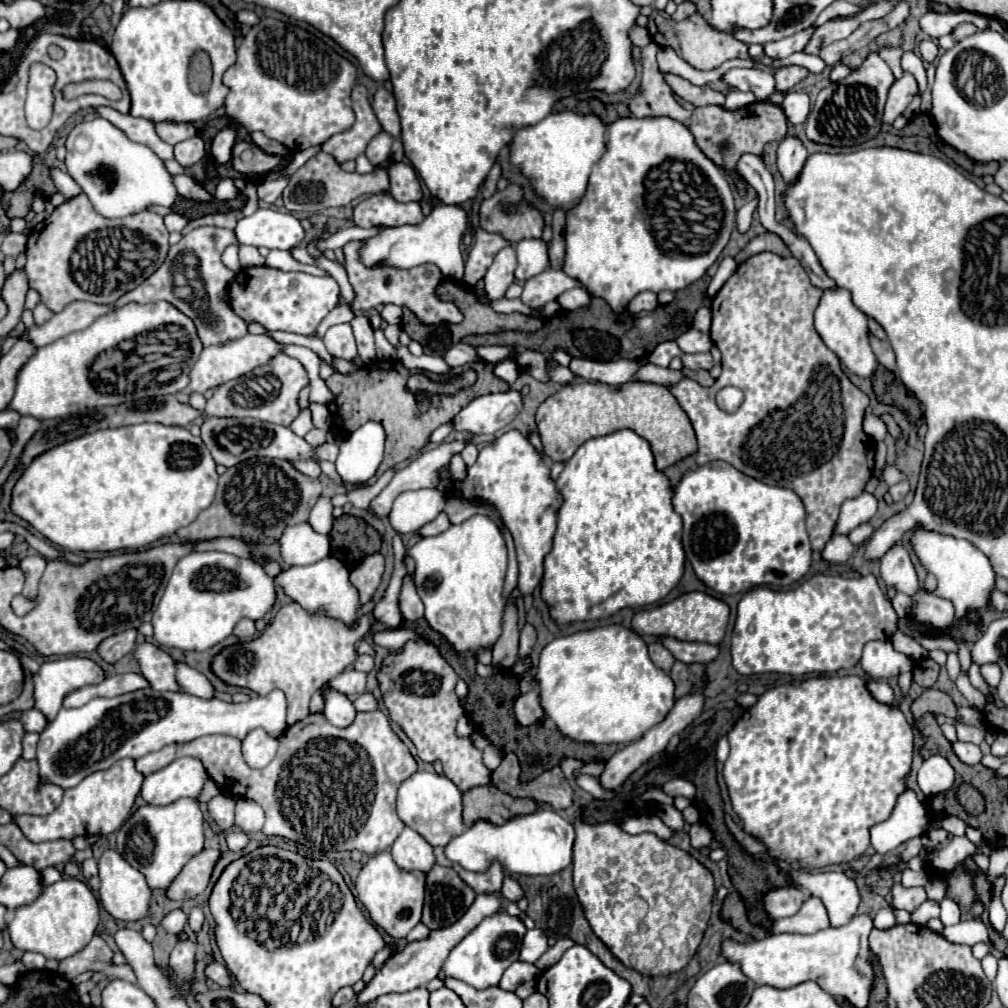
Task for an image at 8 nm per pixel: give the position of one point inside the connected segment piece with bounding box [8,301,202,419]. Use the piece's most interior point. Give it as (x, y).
(55, 382)

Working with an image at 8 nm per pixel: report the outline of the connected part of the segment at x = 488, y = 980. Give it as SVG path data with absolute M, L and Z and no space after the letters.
M498 911L492 917L486 917L474 931L470 931L448 955L444 963L444 973L448 977L456 977L474 989L488 989L488 987L498 987L498 981L506 967L510 963L518 961L520 947L522 947L522 937L526 933L526 927L522 925L520 917L512 917L506 911Z

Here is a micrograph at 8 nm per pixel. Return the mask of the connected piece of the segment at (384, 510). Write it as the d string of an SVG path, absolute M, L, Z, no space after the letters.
M452 441L452 443L438 445L438 449L434 449L434 451L422 453L406 469L402 469L394 475L394 479L380 491L380 495L372 499L368 511L374 517L388 517L392 503L400 493L424 489L424 487L436 487L440 483L438 469L448 467L450 457L454 453L460 453L462 449L464 449L462 441Z

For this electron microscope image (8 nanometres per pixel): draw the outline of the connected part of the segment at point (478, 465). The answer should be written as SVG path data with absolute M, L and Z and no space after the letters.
M506 431L492 445L486 445L480 451L474 465L466 467L464 479L452 481L446 497L458 497L466 501L482 499L498 509L516 545L520 567L518 587L524 595L532 593L542 581L544 559L552 549L558 509L562 505L562 495L558 491L556 479L550 475L550 463L546 461L546 455L538 451L520 431Z

